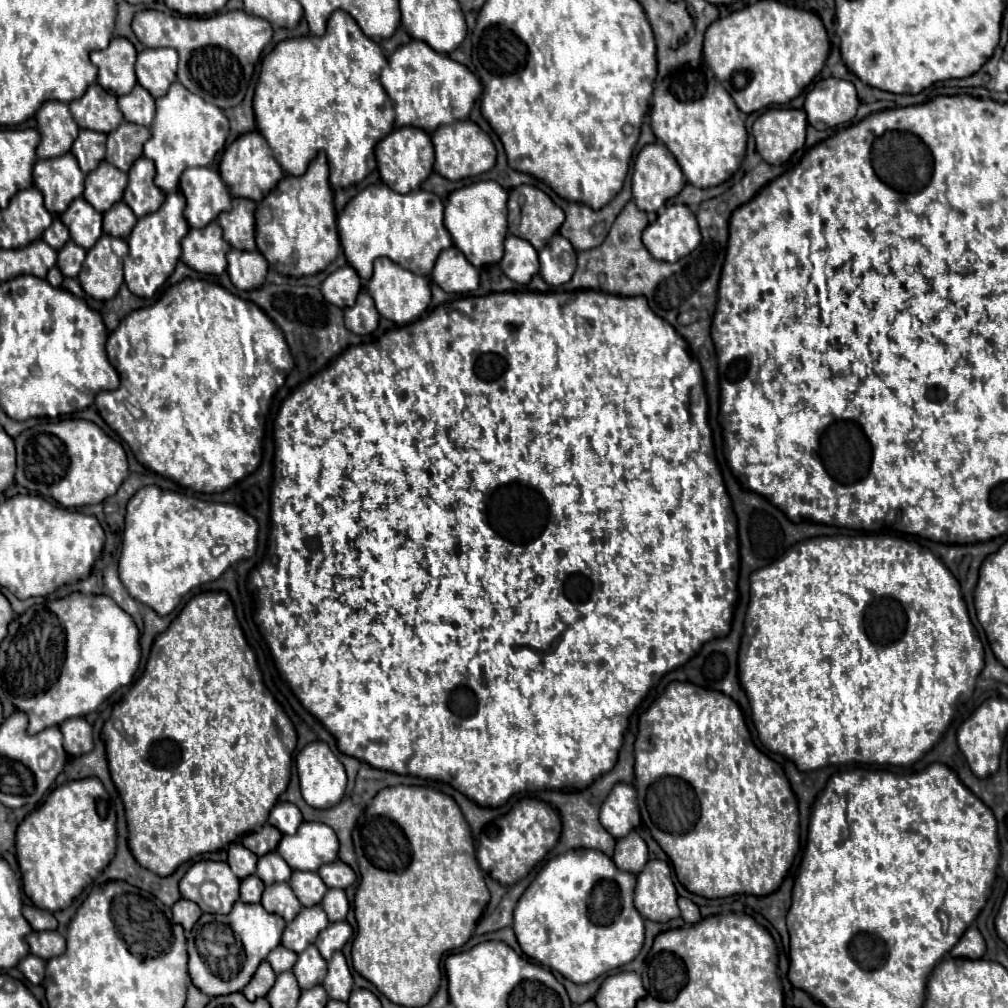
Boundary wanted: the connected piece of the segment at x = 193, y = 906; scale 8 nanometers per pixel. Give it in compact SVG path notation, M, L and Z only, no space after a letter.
M179 899L173 907L171 907L171 911L173 911L173 917L175 917L175 921L179 921L179 925L183 925L183 929L185 931L191 931L191 927L195 925L195 921L201 917L201 907L197 905L197 903L193 903L193 901L189 901L189 899Z

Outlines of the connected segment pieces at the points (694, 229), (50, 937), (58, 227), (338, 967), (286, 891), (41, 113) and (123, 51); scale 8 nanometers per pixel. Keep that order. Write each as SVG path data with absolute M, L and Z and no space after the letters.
M673 203L665 207L643 231L643 245L661 261L675 263L701 243L695 213L687 205Z
M31 931L25 941L29 943L31 953L43 957L45 961L61 955L65 949L65 939L59 931Z
M55 217L53 219L53 225L43 233L43 241L45 243L49 243L53 249L61 249L67 241L69 241L71 237L69 237L69 229L61 223L61 219L59 217Z
M337 951L333 955L333 959L329 961L329 971L325 975L323 987L331 999L339 999L339 1001L349 999L349 993L353 987L353 975L351 975L345 955L341 951Z
M289 883L267 885L263 891L261 905L271 913L279 913L285 921L291 921L291 917L295 917L295 913L299 913L301 909L301 903L295 897Z
M47 101L35 114L37 130L41 136L36 154L38 159L57 157L71 149L79 127L75 125L69 105L61 101Z
M113 37L107 49L91 53L91 61L98 69L97 83L117 97L127 95L137 83L135 57L137 51L129 39Z

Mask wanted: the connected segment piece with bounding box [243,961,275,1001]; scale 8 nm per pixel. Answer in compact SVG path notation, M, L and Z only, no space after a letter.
M263 961L255 973L255 977L251 977L251 981L247 983L247 987L243 989L243 995L249 1001L255 1001L257 997L265 997L269 993L269 989L275 983L275 971L269 965L269 961Z

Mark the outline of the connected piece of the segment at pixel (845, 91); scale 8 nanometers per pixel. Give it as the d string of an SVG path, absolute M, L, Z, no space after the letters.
M829 77L829 79L821 79L815 83L815 87L809 91L807 99L805 99L805 113L807 113L807 121L815 127L815 129L823 129L823 123L827 127L837 127L839 123L847 123L855 117L859 107L859 99L857 99L857 91L855 85L851 81L845 79L837 79L837 77Z

